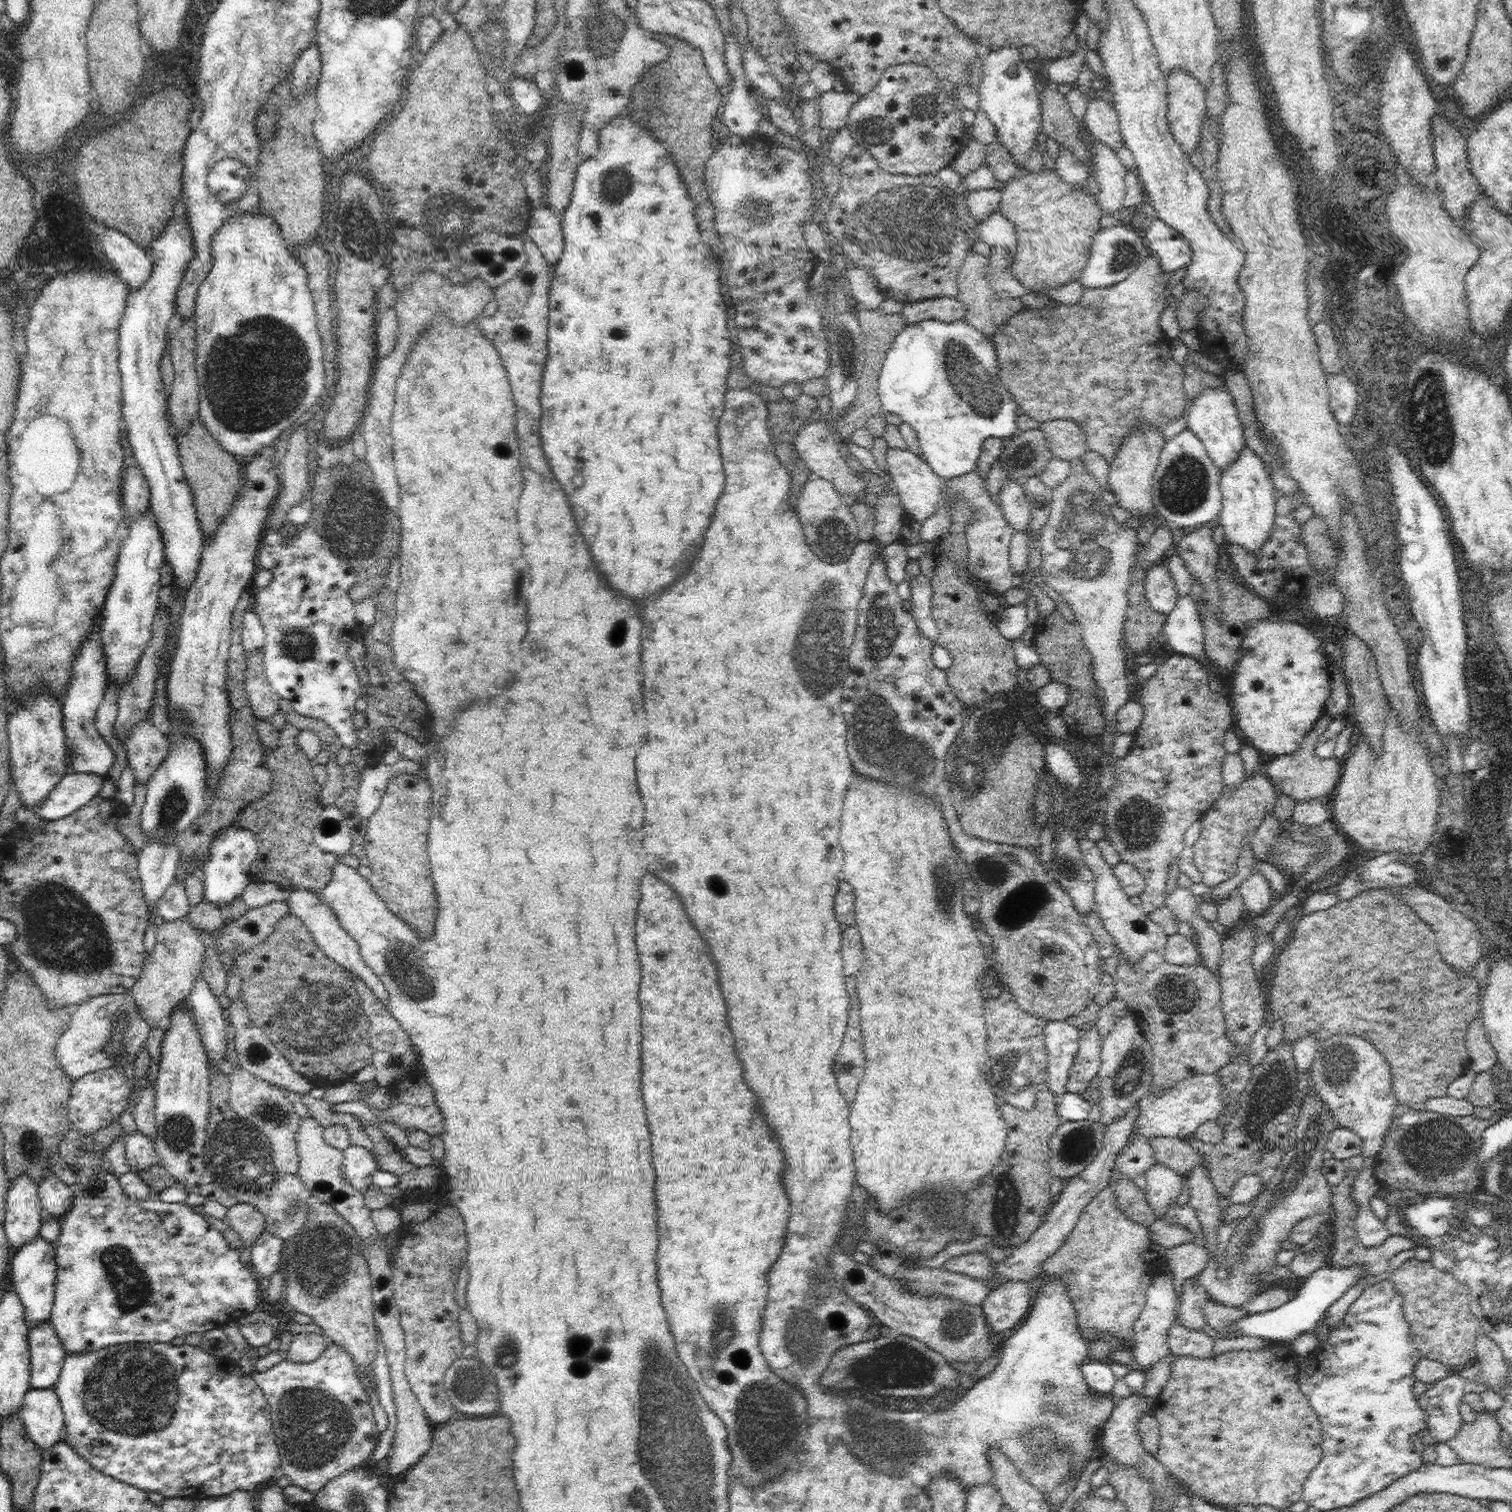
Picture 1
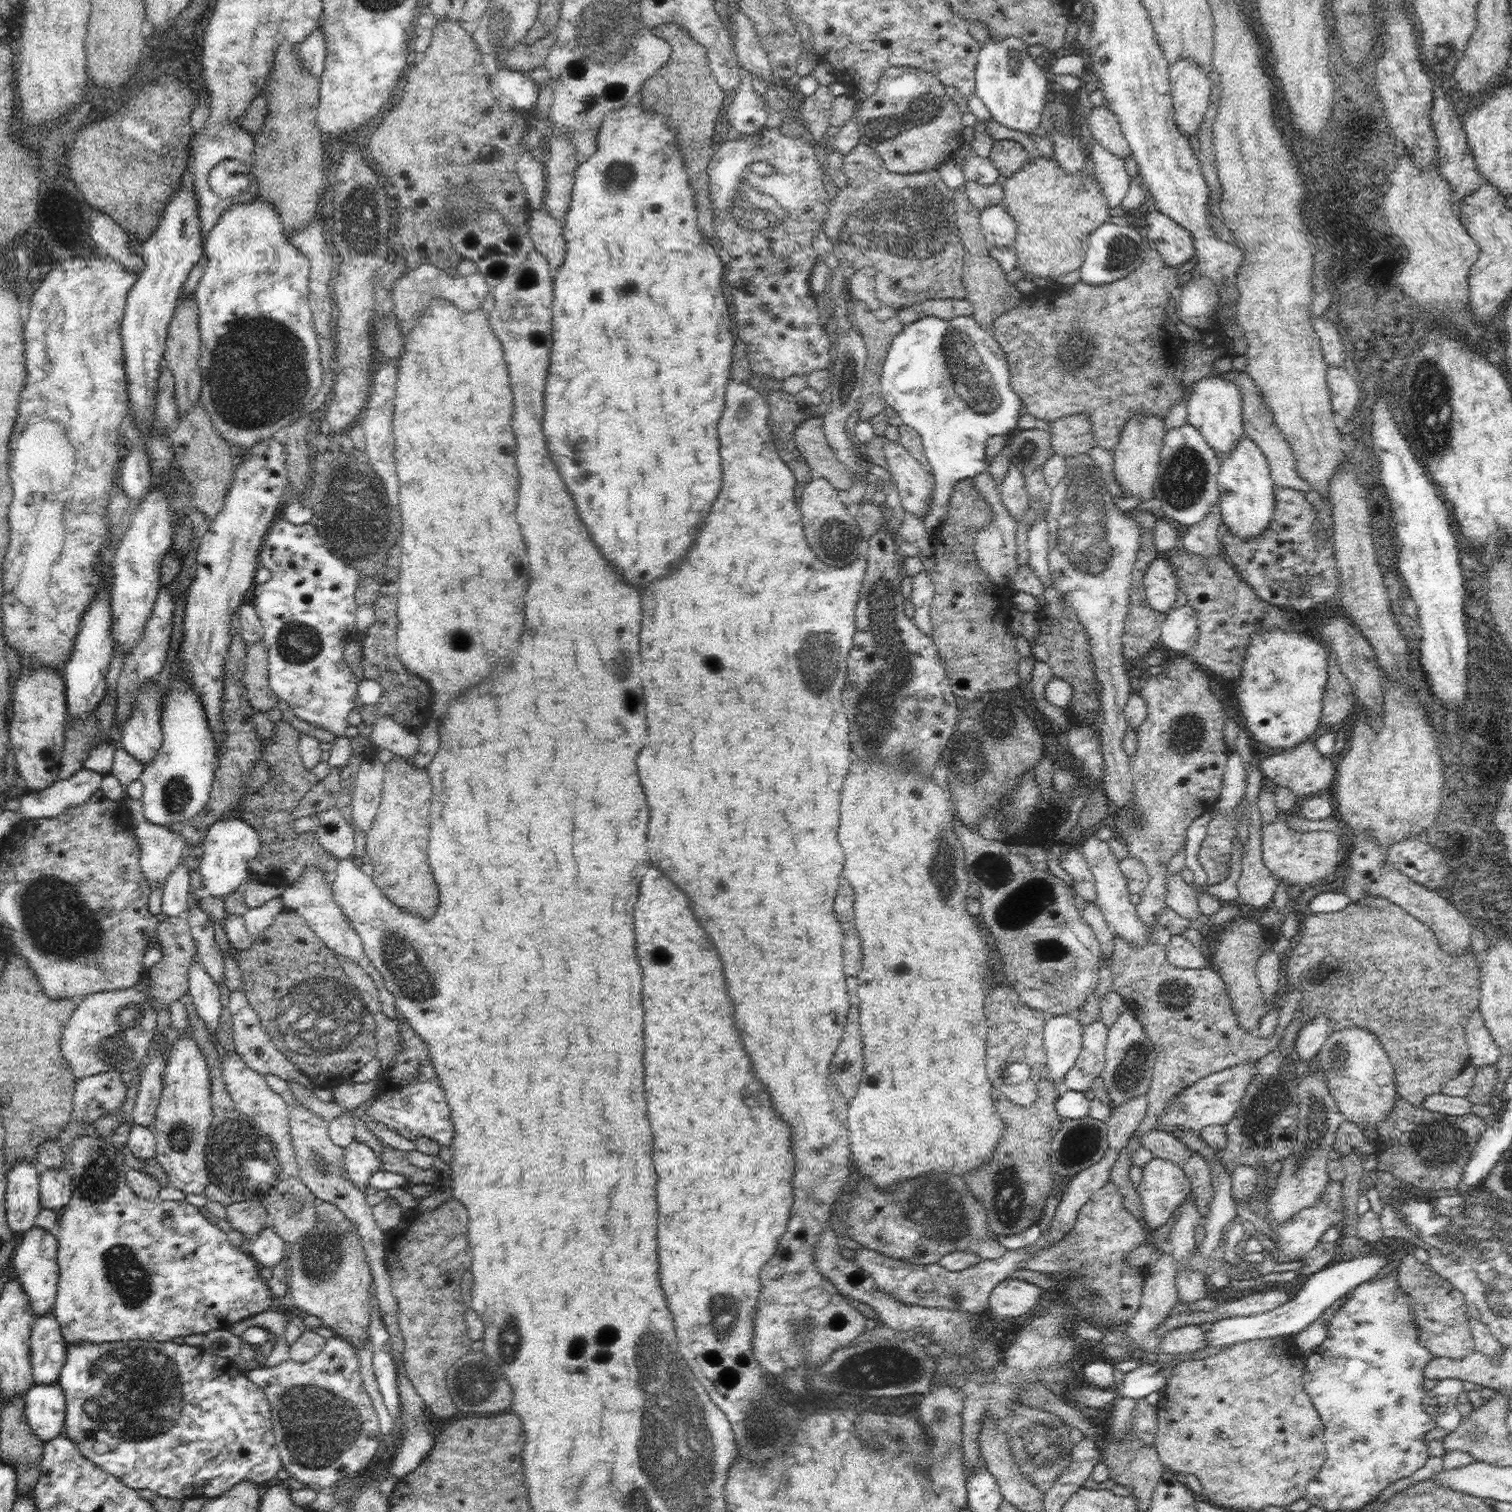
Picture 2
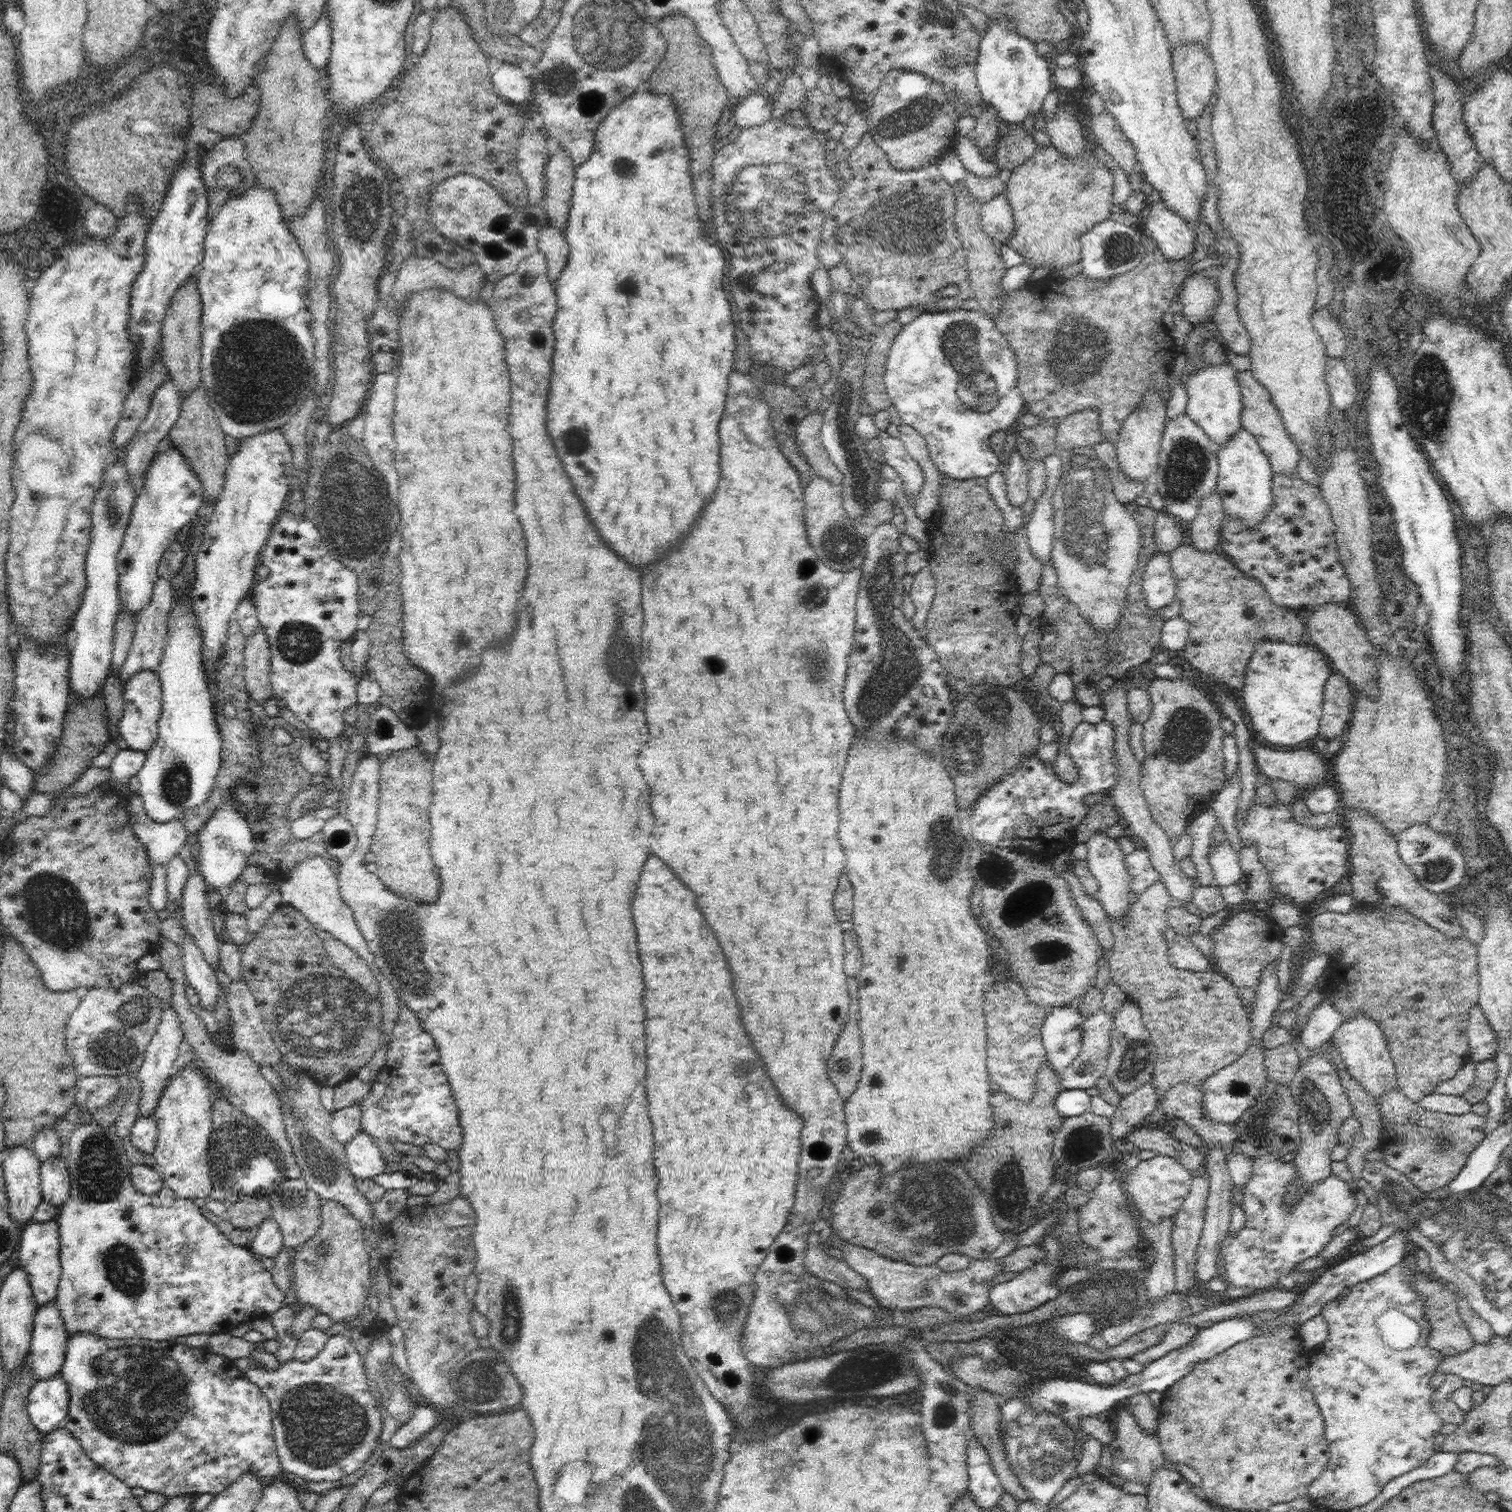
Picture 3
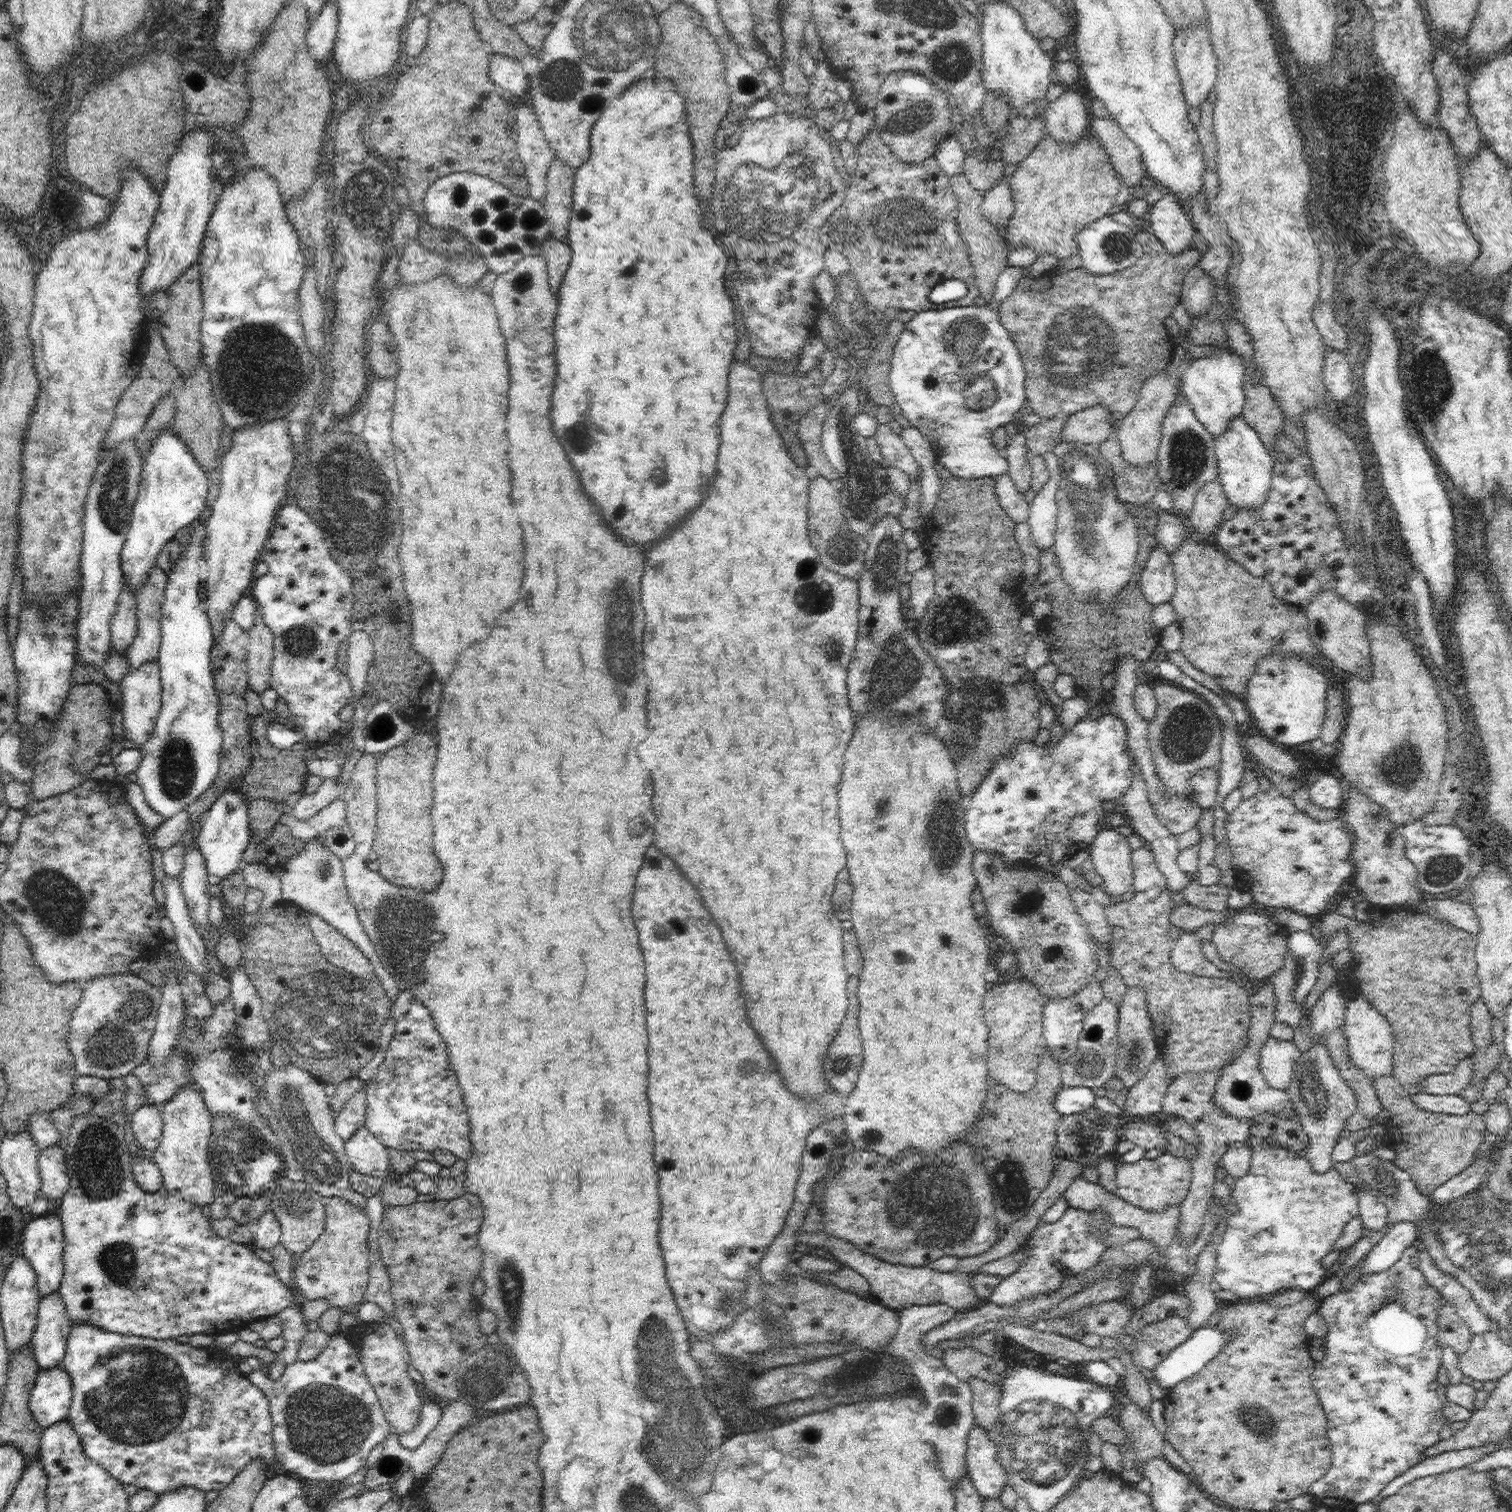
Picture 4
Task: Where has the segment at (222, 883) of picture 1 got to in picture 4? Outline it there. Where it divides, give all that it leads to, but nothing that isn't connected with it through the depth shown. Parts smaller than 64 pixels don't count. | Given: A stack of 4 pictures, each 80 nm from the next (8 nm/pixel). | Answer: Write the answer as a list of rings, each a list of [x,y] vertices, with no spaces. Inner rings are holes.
[[[225,791],[203,815],[202,827],[198,832],[198,850],[202,853],[207,866],[208,876],[217,880],[228,878],[243,866],[243,854],[252,841],[249,827],[249,804],[243,792]]]

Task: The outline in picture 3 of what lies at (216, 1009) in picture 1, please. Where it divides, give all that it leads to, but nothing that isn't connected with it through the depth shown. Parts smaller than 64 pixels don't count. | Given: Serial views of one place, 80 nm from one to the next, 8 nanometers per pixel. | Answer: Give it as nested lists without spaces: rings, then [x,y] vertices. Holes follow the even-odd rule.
[[[186,928],[183,932],[181,952],[186,984],[192,985],[202,1007],[206,1007],[208,1011],[214,1011],[221,994],[216,972],[206,963],[202,951],[198,949],[193,936],[187,933]]]

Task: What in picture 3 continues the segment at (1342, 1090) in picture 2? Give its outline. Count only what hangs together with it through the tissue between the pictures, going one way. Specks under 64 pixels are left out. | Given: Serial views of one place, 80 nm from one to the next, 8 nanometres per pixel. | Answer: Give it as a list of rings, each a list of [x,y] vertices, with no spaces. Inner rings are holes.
[[[1360,1013],[1354,1016],[1354,1019],[1342,1022],[1332,1035],[1331,1044],[1342,1057],[1349,1075],[1364,1087],[1364,1091],[1376,1101],[1378,1106],[1382,1103],[1382,1095],[1386,1095],[1386,1091],[1398,1087],[1397,1074],[1386,1037],[1382,1033],[1382,1027],[1374,1022],[1374,1019]]]

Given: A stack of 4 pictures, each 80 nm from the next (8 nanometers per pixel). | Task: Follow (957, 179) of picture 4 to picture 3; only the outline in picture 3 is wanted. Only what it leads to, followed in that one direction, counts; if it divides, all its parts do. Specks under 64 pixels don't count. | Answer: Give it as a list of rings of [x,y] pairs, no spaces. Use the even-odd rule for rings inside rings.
[[[964,182],[955,184],[953,193],[954,222],[966,253],[968,279],[973,297],[978,300],[981,311],[995,319],[997,329],[1016,355],[1017,389],[1025,400],[1027,411],[1039,419],[1063,419],[1076,410],[1095,408],[1099,414],[1099,423],[1102,424],[1101,433],[1104,440],[1116,442],[1126,417],[1149,388],[1157,388],[1159,392],[1163,392],[1163,398],[1170,399],[1170,374],[1177,350],[1176,344],[1171,341],[1170,330],[1162,323],[1162,316],[1177,303],[1184,280],[1193,272],[1190,261],[1192,254],[1182,260],[1168,260],[1150,236],[1145,241],[1147,253],[1142,262],[1120,276],[1114,276],[1110,280],[1092,280],[1081,272],[1066,280],[1060,274],[1051,274],[1043,280],[1018,287],[1006,294],[1000,282],[1007,272],[1000,253],[1001,245],[994,242],[982,226],[979,217],[981,202],[970,194]]]

